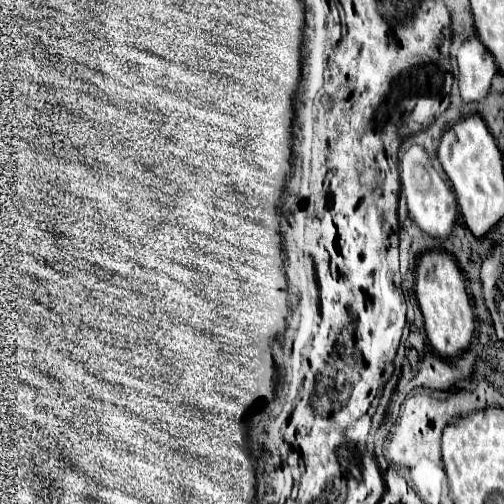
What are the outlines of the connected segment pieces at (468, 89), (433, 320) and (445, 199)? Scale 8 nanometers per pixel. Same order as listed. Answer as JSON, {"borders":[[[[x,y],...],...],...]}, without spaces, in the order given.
{"borders":[[[[477,36],[467,38],[457,54],[459,62],[459,90],[463,102],[479,102],[489,94],[497,64],[493,54],[483,46]]],[[[429,250],[419,256],[415,296],[419,300],[419,308],[425,318],[425,330],[431,346],[445,358],[453,358],[463,350],[467,350],[475,330],[475,314],[469,304],[463,272],[451,254]]],[[[413,144],[401,158],[399,162],[399,176],[401,176],[401,186],[407,198],[409,206],[409,216],[417,222],[417,226],[427,232],[429,236],[445,238],[451,234],[451,226],[457,220],[457,198],[453,190],[447,186],[447,182],[439,176],[439,172],[431,166],[427,152]]]]}

